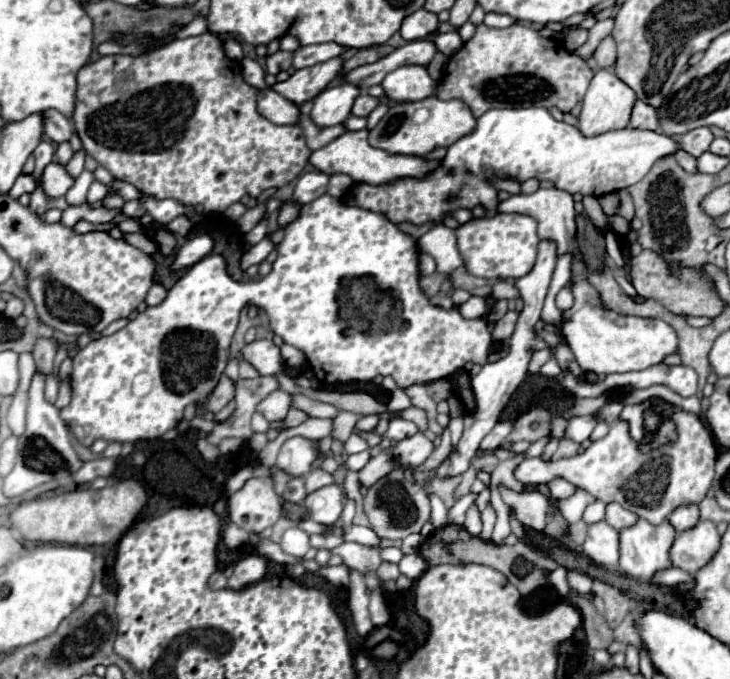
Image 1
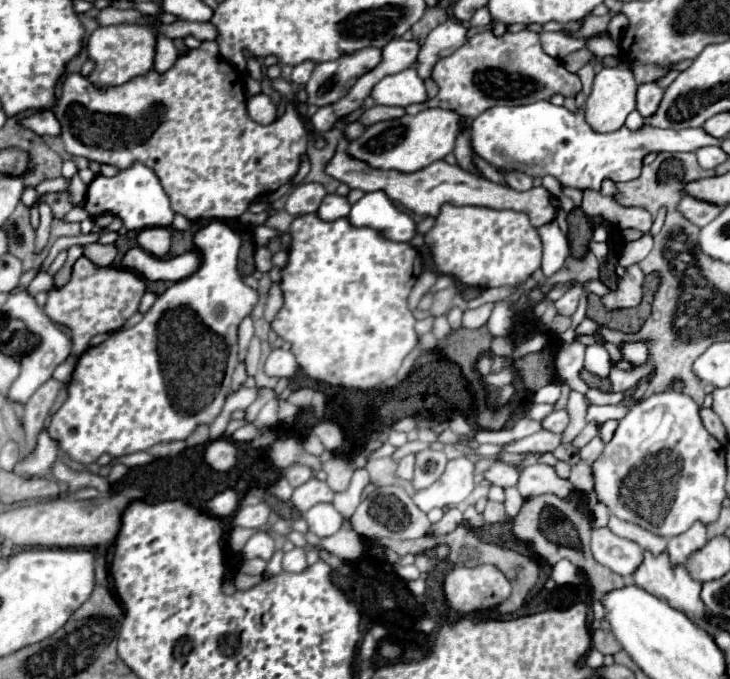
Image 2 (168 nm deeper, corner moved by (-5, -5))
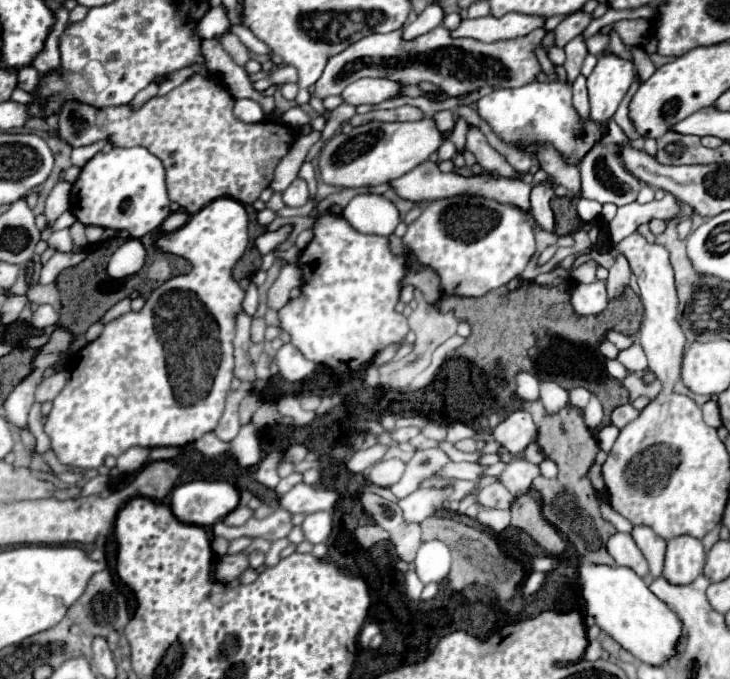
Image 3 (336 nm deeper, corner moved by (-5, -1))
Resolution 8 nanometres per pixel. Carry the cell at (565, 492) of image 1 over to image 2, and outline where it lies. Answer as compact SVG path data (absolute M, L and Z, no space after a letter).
M533 464L521 470L517 490L523 498L533 498L539 494L553 494L559 498L569 498L569 494L575 492L575 486L567 478L557 476L553 466Z

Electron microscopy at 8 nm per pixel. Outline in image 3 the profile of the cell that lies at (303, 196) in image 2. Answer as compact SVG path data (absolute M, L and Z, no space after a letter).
M297 178L295 182L291 182L291 186L283 192L283 202L287 206L303 206L305 202L309 202L307 182L303 178Z

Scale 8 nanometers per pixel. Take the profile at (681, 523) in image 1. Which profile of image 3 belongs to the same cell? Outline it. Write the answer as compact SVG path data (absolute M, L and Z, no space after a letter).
M679 536L667 542L663 578L669 584L685 586L693 582L699 574L703 574L703 566L705 566L705 550L701 540L693 536Z

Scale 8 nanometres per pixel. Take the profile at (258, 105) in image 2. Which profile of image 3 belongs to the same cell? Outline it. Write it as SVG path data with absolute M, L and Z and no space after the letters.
M235 100L235 108L233 108L233 116L241 118L241 122L263 122L263 110L257 102L253 100Z

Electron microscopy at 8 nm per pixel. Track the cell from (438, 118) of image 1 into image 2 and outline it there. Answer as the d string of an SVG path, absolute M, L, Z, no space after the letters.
M429 108L415 116L401 116L395 120L385 120L369 126L365 134L353 142L349 142L349 154L353 158L369 162L373 168L381 170L399 170L399 172L415 172L433 164L435 160L443 160L455 148L455 138L467 128L463 118L455 110Z

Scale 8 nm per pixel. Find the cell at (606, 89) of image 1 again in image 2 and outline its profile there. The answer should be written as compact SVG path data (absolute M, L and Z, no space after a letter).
M603 68L585 102L585 120L597 132L619 130L635 110L635 92L637 84L629 68Z

